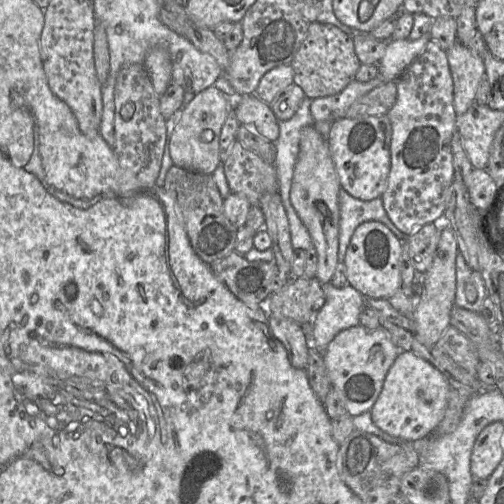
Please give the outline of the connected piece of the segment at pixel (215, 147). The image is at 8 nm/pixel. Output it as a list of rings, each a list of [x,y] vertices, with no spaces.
[[[215,86],[196,94],[183,110],[181,120],[174,128],[170,139],[170,156],[173,164],[189,171],[213,174],[220,164],[220,133],[230,111],[225,93]]]

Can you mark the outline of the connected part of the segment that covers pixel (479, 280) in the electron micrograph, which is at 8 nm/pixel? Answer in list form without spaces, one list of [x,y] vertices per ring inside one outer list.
[[[461,254],[456,257],[456,292],[454,306],[480,312],[488,297],[482,275],[471,269]]]

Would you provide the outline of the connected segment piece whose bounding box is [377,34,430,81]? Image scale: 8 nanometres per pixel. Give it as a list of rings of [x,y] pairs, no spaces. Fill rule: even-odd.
[[[429,34],[417,40],[390,39],[378,63],[379,75],[386,81],[397,81],[430,40]]]

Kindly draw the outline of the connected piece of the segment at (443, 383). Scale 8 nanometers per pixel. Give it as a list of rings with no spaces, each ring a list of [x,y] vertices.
[[[402,351],[390,367],[381,393],[370,410],[373,423],[384,432],[415,441],[428,436],[444,417],[451,384],[449,377],[429,361]]]

